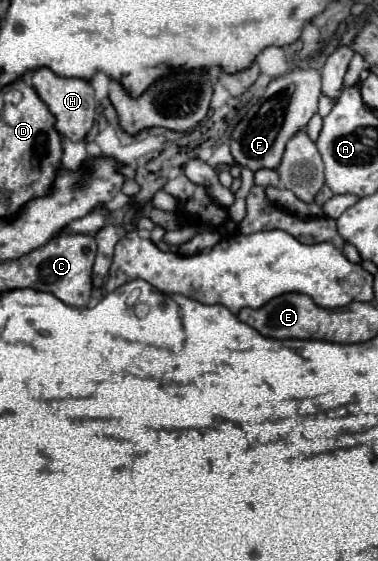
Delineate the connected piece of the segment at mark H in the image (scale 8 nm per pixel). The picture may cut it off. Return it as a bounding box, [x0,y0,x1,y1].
[33,68,95,142]

